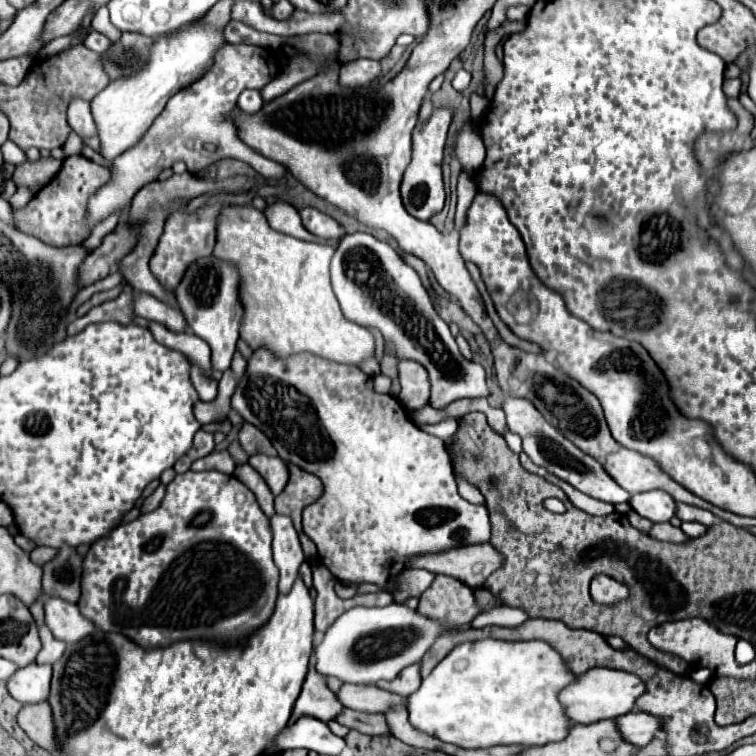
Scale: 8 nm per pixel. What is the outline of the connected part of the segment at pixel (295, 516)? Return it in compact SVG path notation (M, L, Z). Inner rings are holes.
M288 464L288 468L290 468L290 480L282 490L282 494L276 496L276 510L278 514L290 516L294 528L302 532L302 510L304 506L320 498L322 482L298 466Z

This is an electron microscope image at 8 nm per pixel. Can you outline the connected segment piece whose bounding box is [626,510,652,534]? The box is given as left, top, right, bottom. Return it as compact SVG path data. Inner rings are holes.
M630 510L626 516L628 516L628 522L630 522L636 530L640 530L640 532L644 532L644 534L648 534L648 532L650 532L650 526L652 526L652 524L650 524L650 520L646 520L646 518L638 516L634 510Z

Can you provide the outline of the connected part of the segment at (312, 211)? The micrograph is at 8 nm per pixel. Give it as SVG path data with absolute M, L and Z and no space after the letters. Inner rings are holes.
M302 208L300 216L302 216L304 228L308 232L312 232L314 236L318 236L318 238L340 240L346 234L346 230L334 218L330 218L328 214L322 214L316 208Z

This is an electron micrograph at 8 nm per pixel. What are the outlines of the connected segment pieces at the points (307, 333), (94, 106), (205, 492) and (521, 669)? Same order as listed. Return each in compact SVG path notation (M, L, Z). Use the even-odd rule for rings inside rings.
M230 204L220 210L216 218L216 246L212 250L214 258L232 262L240 276L240 302L244 308L240 338L248 342L252 350L266 346L278 358L286 358L298 352L312 352L320 358L334 360L340 364L358 366L362 360L374 356L374 336L354 322L348 322L336 302L330 286L330 258L334 248L320 242L304 242L268 226L264 214L252 206Z
M190 26L176 34L166 34L152 46L150 62L140 74L114 80L98 92L92 98L90 110L100 138L100 156L106 162L112 162L116 156L132 148L164 110L168 98L182 90L182 86L188 86L206 74L208 66L212 66L214 52L224 42L224 32L214 30L212 26Z
M188 470L184 474L176 474L176 478L166 486L166 496L156 510L142 514L134 522L120 524L110 536L100 538L90 546L88 554L84 556L84 566L82 566L80 602L78 602L80 614L84 614L84 618L92 620L96 628L100 628L104 632L124 634L140 648L160 648L160 646L170 646L180 640L194 640L194 638L206 640L206 642L220 642L220 644L232 642L232 646L242 644L242 640L246 640L250 634L254 634L260 626L264 626L268 622L268 618L274 612L276 598L278 598L278 568L272 560L270 542L272 542L270 520L260 510L254 494L238 478L226 476L222 472L192 472L192 470Z
M478 640L456 646L432 672L422 680L422 686L408 696L408 712L414 728L440 738L442 742L456 744L460 748L492 748L498 744L540 746L558 742L570 732L570 718L558 700L558 692L572 684L576 676L564 664L562 656L544 642L504 642L504 640Z

